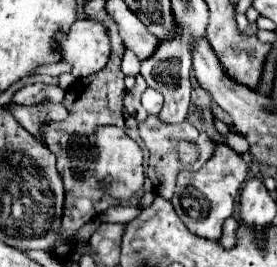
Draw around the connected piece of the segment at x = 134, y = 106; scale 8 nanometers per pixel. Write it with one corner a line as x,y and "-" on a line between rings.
141,74
136,75
136,81
138,81
138,87
134,87
132,91
128,91
128,95
124,99
124,105
126,105
126,109
128,109
128,113
132,117
136,117
138,121
142,121
142,119
146,119
146,111
144,111
144,107
140,103
140,95
142,95
148,86

